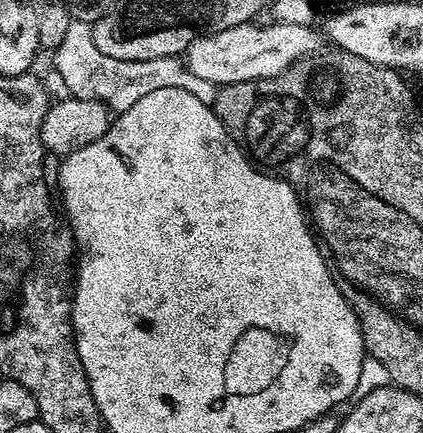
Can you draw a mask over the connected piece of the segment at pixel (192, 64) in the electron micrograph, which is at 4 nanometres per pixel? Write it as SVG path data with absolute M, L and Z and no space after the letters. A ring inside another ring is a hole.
M278 21L264 23L265 25L257 24L231 27L227 31L195 39L195 43L191 43L183 54L185 66L201 79L207 79L211 84L220 87L274 77L302 57L318 52L317 37L310 26Z

